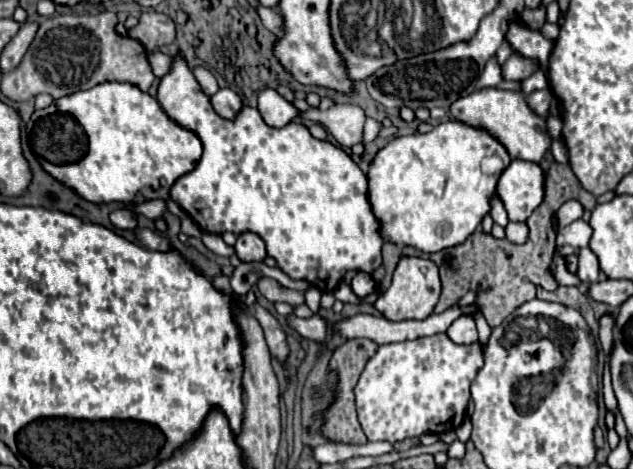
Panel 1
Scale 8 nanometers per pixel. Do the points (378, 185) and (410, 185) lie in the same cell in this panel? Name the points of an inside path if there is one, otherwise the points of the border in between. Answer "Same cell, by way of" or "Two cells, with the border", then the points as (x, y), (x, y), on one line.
Same cell, by way of (394, 183)

